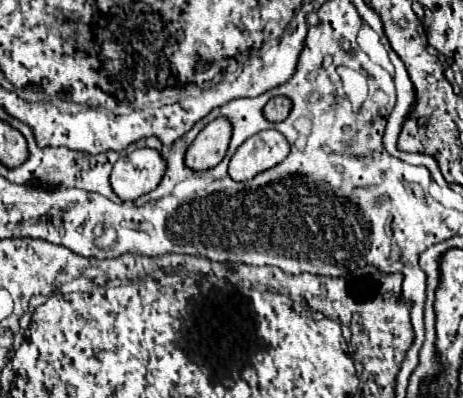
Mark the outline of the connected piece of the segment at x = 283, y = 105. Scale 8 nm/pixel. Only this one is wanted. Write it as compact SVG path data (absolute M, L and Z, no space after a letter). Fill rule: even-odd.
M276 96L276 98L272 98L272 100L264 106L264 118L270 120L270 122L280 122L280 120L284 120L284 118L288 116L290 106L292 106L292 104L290 104L288 98Z

